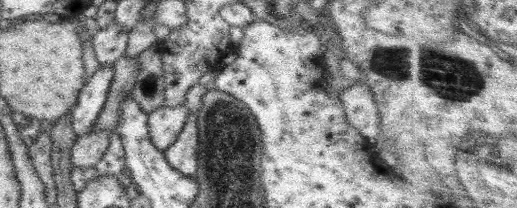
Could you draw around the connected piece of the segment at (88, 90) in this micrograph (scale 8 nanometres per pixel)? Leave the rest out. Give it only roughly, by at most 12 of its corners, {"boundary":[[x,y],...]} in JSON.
{"boundary":[[112,66],[100,69],[81,88],[71,112],[76,140],[97,121],[107,100]]}

